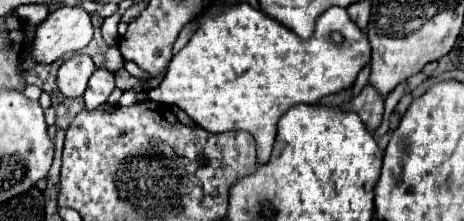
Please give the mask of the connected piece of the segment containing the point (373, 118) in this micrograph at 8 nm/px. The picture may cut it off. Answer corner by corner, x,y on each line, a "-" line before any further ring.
368,83
354,99
352,111
356,111
370,131
376,131
384,119
384,97

